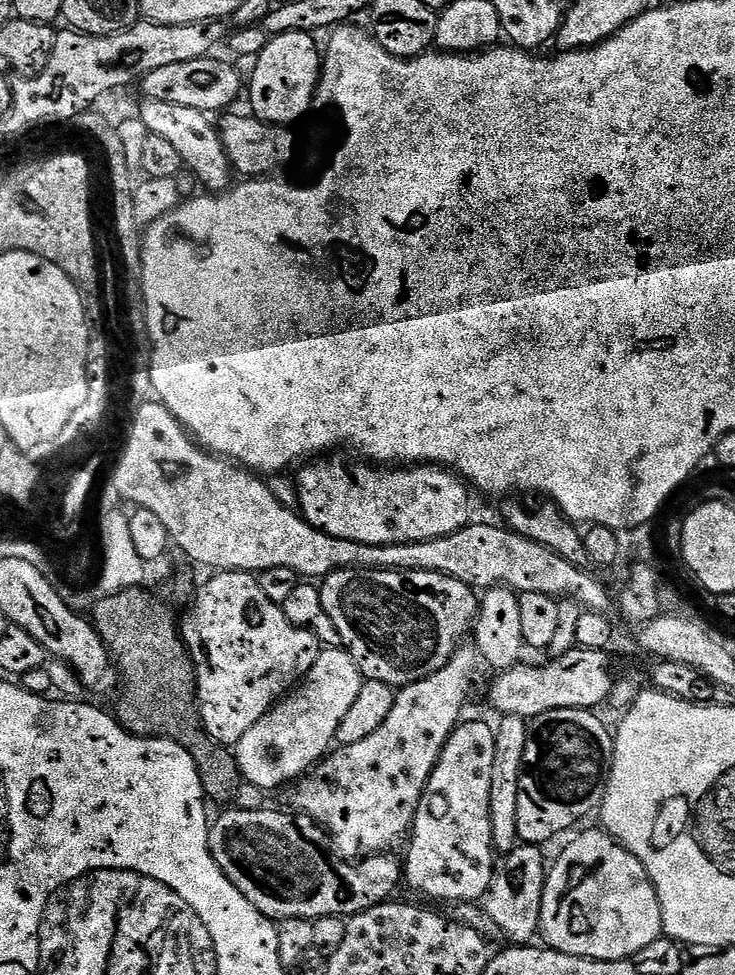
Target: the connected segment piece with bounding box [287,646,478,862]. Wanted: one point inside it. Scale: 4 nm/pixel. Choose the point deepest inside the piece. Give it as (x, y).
(365, 796)

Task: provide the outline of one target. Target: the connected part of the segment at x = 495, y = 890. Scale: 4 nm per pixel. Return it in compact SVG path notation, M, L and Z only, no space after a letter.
M521 843L516 849L513 850L513 852L507 853L505 860L508 860L508 861L506 861L505 864L501 866L501 868L499 865L498 871L495 873L495 875L493 875L492 884L488 888L488 895L485 896L482 901L482 907L484 910L487 923L489 925L493 924L493 926L496 927L497 930L500 931L501 934L504 935L505 938L509 940L507 941L507 943L512 946L531 945L533 941L535 941L532 939L534 938L537 939L537 936L540 930L540 915L542 914L542 894L544 893L544 878L546 875L546 860L544 864L544 856L540 852L543 852L543 851L541 851L541 849L537 847L537 845L535 844Z

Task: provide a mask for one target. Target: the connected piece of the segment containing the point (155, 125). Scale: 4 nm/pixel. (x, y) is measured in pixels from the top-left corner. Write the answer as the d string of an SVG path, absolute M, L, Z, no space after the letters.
M145 99L138 111L138 117L148 127L149 133L166 138L178 150L184 160L185 169L193 168L196 176L208 190L224 190L234 176L228 162L228 152L220 137L217 125L210 121L209 113L199 112L190 106L174 106L174 102L158 102Z

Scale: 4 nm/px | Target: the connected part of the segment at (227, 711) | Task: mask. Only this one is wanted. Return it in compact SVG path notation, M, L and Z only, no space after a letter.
M216 572L213 577L213 580L208 580L205 584L201 583L199 585L196 595L191 597L189 604L192 605L189 606L188 613L182 616L178 627L180 639L183 640L187 655L191 656L192 664L196 669L197 700L200 706L200 716L204 731L219 744L234 746L244 737L246 730L250 730L250 726L254 726L270 709L275 708L279 701L283 700L285 696L289 695L297 687L298 681L307 676L310 669L314 666L314 662L321 654L322 645L317 636L290 623L286 618L283 607L270 602L270 598L266 598L266 594L262 594L262 586L259 579L253 573Z

